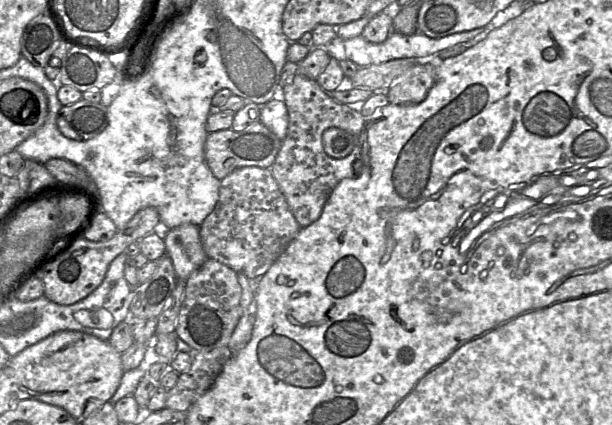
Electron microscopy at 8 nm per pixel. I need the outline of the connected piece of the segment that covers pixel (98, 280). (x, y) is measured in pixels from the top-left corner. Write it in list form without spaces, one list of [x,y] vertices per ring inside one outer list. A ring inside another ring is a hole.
[[[147,207],[139,210],[127,225],[122,230],[117,230],[116,234],[108,241],[93,242],[87,240],[84,235],[74,238],[60,251],[51,256],[40,268],[41,272],[37,277],[43,283],[43,296],[59,305],[72,305],[81,301],[102,283],[112,260],[123,253],[128,245],[153,232],[156,227],[161,228],[159,213],[154,207]]]

